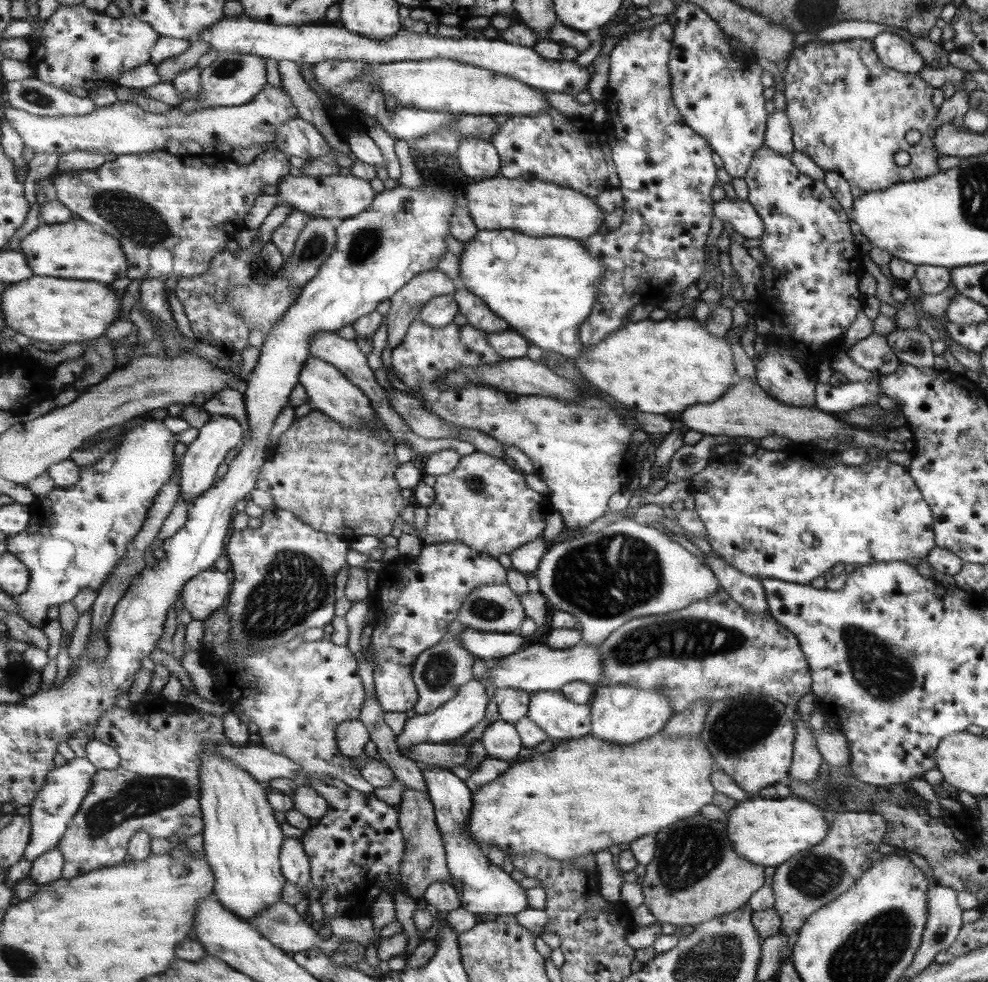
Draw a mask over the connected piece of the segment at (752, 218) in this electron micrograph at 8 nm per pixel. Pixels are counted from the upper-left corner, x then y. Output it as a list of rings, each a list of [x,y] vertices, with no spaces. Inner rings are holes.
[[[725,197],[715,203],[714,211],[719,220],[729,222],[733,230],[745,239],[760,238],[762,235],[763,221],[746,200],[729,200]]]

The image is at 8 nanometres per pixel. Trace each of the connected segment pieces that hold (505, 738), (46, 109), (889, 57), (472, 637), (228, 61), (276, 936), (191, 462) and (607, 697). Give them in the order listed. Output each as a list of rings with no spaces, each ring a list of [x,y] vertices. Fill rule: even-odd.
[[[501,718],[485,729],[481,740],[487,756],[506,760],[511,764],[519,760],[519,754],[524,747],[515,724]]]
[[[32,75],[5,83],[4,99],[35,116],[87,116],[97,110],[95,102],[79,97]]]
[[[877,33],[871,40],[879,61],[891,70],[917,74],[924,67],[921,56],[915,53],[911,43],[893,33]]]
[[[468,627],[457,637],[462,640],[465,648],[478,656],[478,659],[489,662],[515,654],[515,652],[524,648],[525,642],[527,642],[521,632],[481,632]]]
[[[226,51],[225,55],[201,69],[201,90],[197,97],[177,105],[181,112],[193,112],[197,108],[235,107],[250,103],[267,86],[267,60],[257,55]]]
[[[281,900],[258,914],[251,924],[259,929],[267,940],[290,955],[312,948],[320,948],[329,955],[336,954],[342,948],[342,939],[335,935],[328,939],[321,938],[317,925],[307,925],[293,906]]]
[[[227,415],[215,416],[203,428],[199,429],[199,434],[195,440],[187,446],[182,457],[181,471],[181,494],[180,498],[191,505],[205,492],[213,488],[217,483],[217,468],[225,460],[225,456],[242,444],[245,438],[243,435],[243,426],[241,422]]]
[[[622,685],[596,686],[592,699],[587,705],[590,708],[589,734],[617,746],[635,744],[640,740],[652,738],[659,734],[666,720],[673,715],[662,692]]]

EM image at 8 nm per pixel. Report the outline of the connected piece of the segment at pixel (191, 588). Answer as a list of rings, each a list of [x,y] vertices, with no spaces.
[[[216,569],[201,572],[183,589],[185,610],[189,611],[195,620],[206,621],[215,611],[226,606],[233,585],[234,580],[225,572]]]

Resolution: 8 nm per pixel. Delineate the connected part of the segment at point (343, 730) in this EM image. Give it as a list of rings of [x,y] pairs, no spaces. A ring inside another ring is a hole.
[[[351,719],[338,726],[338,743],[348,757],[364,756],[367,742],[372,740],[370,730],[361,719]]]

